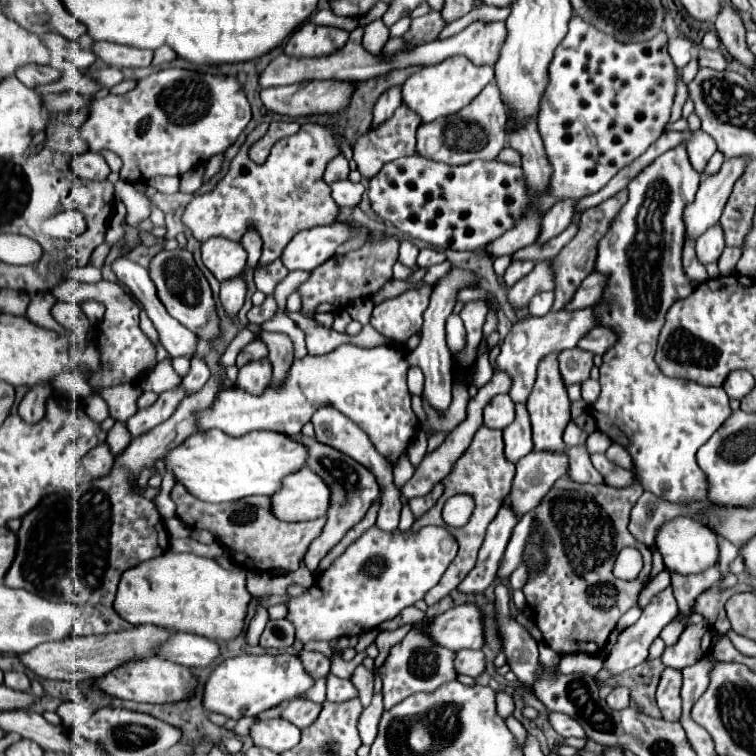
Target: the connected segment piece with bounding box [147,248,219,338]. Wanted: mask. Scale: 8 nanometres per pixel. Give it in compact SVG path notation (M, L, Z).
M185 248L159 250L151 258L147 270L149 270L151 280L155 282L159 300L163 302L163 306L175 320L179 320L185 328L189 328L195 334L203 332L203 328L209 328L209 338L219 336L213 332L213 328L217 328L217 314L215 314L215 300L213 300L209 282L199 270L199 266L195 264L193 254L189 250Z

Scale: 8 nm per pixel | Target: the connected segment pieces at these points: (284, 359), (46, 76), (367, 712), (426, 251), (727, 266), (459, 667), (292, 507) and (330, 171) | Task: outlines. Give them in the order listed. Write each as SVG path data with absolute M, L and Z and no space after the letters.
M261 332L259 338L267 344L267 350L271 352L271 364L273 364L273 380L275 384L283 380L285 372L291 366L293 360L293 344L287 334L281 332Z
M27 64L25 68L19 68L19 72L15 76L25 86L39 88L39 86L45 86L49 82L57 82L61 78L61 72L51 68L51 66L35 66L35 64L31 66L31 64Z
M379 692L373 696L371 704L361 712L359 718L359 736L365 746L369 746L377 736L377 724L381 720L381 714L383 714L383 696Z
M423 248L417 258L417 266L421 266L421 268L429 268L429 266L435 266L441 262L445 262L445 254L435 248Z
M725 248L721 258L719 258L719 274L729 276L735 270L735 264L737 264L739 256L741 256L739 248Z
M459 650L455 656L457 674L479 676L485 670L485 656L481 650Z
M301 468L299 472L287 476L283 480L283 488L273 494L273 514L285 522L303 522L325 516L331 506L331 492L327 484L323 484L321 476L309 472L309 468Z
M339 154L339 156L335 156L335 158L327 164L325 174L323 174L323 180L325 180L327 184L331 184L331 182L335 182L335 180L345 180L347 174L349 174L349 162L347 162L347 158L345 158L343 154Z

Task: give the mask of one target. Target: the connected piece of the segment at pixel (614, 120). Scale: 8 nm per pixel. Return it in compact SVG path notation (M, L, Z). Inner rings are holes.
M573 16L569 22L569 32L557 46L551 60L549 86L537 116L537 128L553 164L551 190L539 200L539 208L547 212L563 198L583 198L599 192L621 168L643 154L645 148L649 148L651 142L663 134L663 126L669 122L675 98L675 80L677 68L667 54L665 32L647 42L621 44L613 36L603 34L591 24L583 22L579 16Z

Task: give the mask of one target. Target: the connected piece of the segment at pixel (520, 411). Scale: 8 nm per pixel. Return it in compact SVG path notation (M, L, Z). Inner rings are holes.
M515 404L515 420L503 430L503 440L505 440L505 456L511 462L517 462L525 454L533 450L531 442L531 422L527 416L525 404Z

